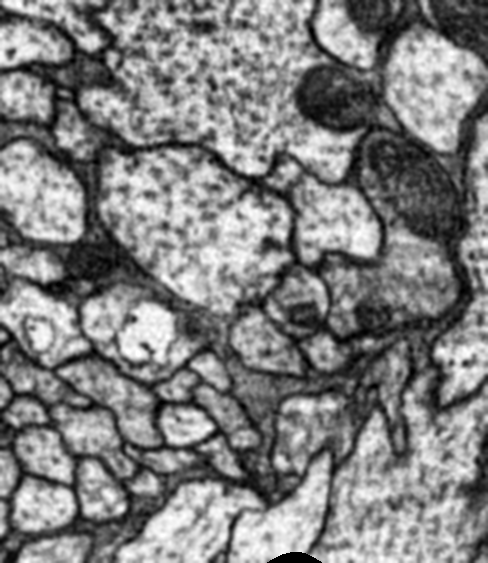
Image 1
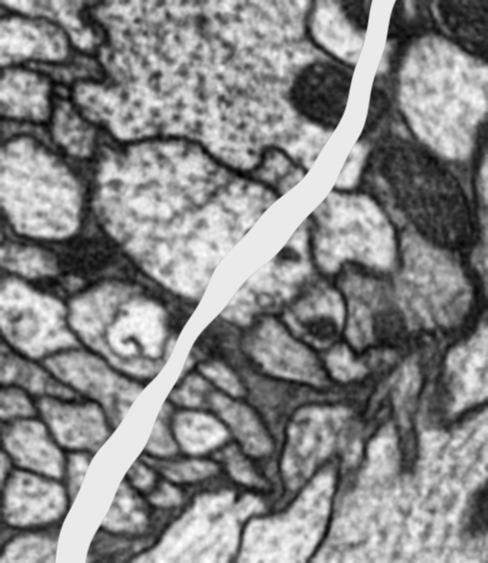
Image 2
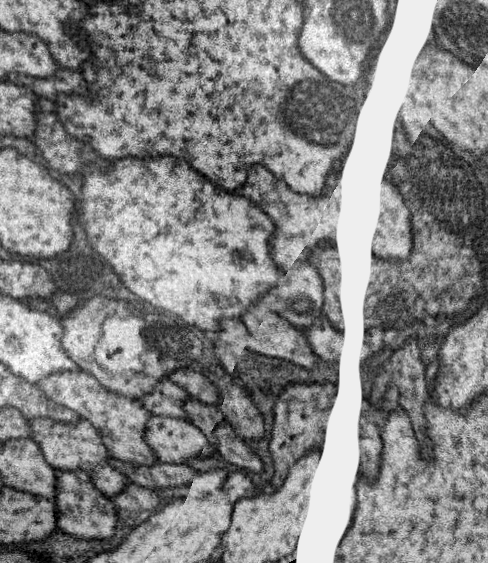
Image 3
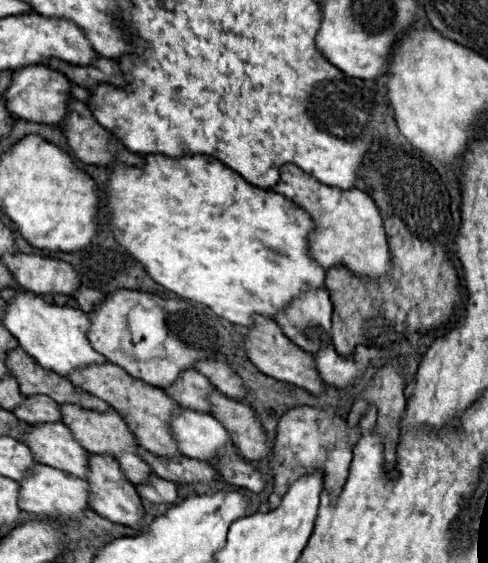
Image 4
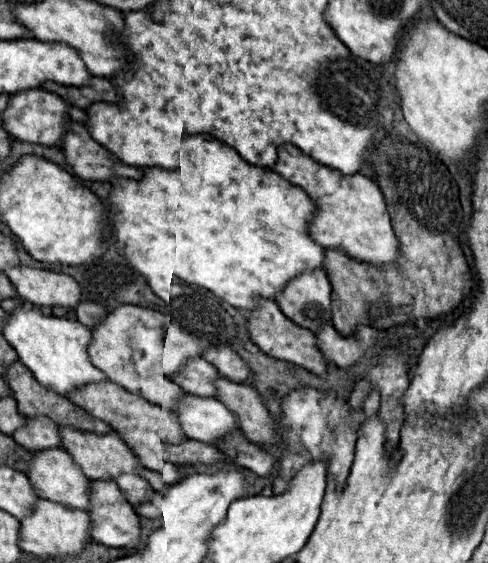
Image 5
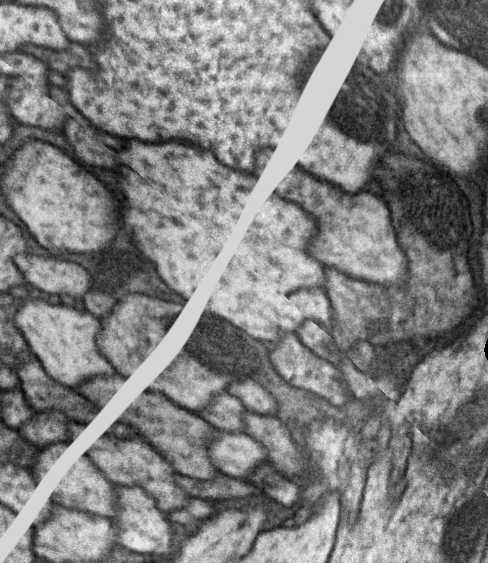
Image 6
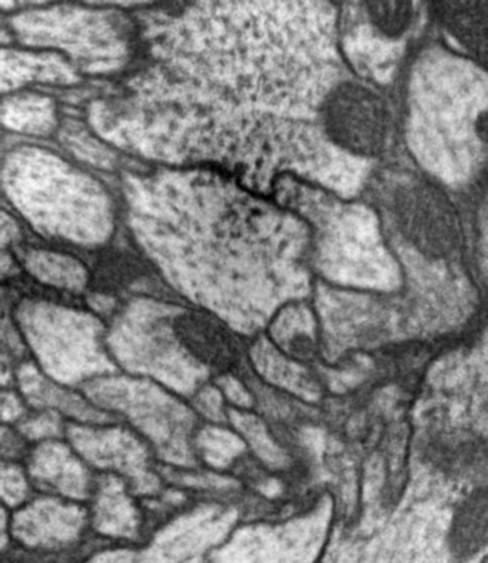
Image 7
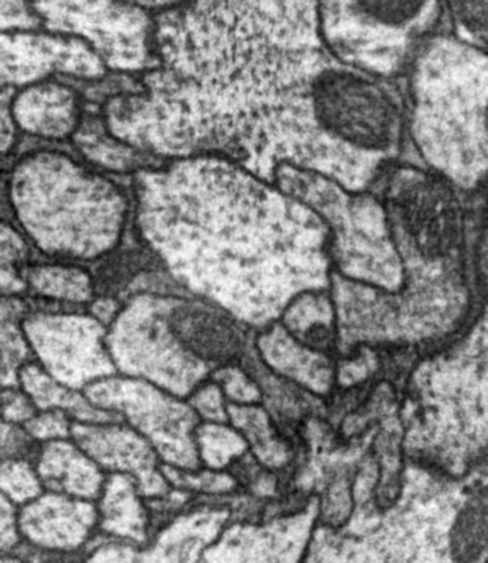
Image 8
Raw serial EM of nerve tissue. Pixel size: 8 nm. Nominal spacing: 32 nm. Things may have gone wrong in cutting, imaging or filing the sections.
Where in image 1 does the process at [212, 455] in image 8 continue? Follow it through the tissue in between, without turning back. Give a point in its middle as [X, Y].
[182, 426]

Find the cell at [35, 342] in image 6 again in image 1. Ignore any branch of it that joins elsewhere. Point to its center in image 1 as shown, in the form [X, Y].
[22, 300]

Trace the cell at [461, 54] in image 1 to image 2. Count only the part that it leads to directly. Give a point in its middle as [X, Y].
[445, 96]

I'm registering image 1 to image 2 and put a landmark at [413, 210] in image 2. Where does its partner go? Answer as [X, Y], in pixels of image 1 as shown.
[402, 204]

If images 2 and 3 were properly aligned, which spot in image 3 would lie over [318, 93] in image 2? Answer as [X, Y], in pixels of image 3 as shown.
[304, 108]

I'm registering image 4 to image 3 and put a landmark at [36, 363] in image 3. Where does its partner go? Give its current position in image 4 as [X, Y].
[62, 355]

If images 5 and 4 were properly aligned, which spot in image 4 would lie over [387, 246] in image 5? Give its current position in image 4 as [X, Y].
[383, 262]

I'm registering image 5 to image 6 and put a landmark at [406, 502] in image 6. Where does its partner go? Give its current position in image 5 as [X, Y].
[402, 477]

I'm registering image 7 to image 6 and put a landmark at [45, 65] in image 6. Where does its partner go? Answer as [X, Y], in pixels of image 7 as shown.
[52, 99]

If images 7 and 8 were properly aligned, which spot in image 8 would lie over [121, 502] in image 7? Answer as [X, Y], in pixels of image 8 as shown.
[124, 500]

